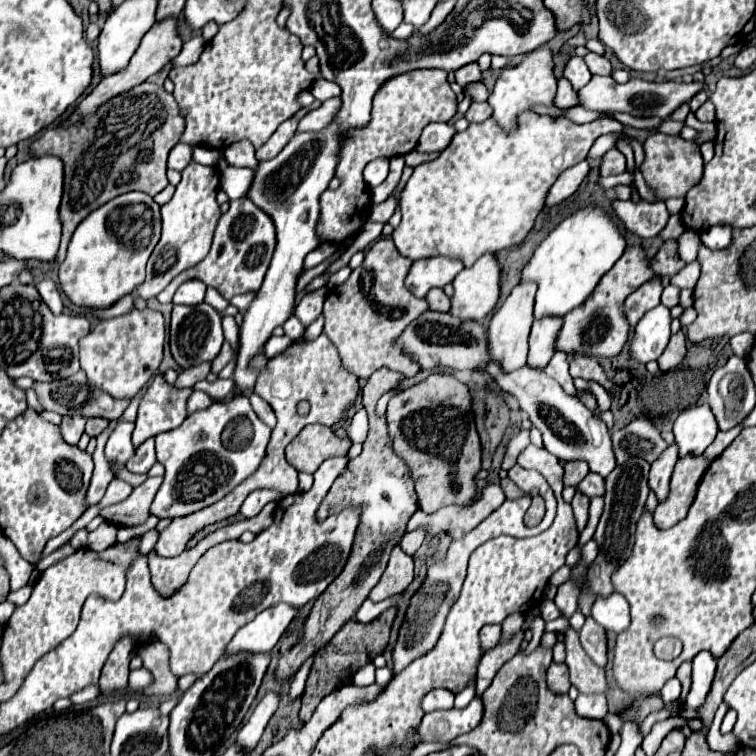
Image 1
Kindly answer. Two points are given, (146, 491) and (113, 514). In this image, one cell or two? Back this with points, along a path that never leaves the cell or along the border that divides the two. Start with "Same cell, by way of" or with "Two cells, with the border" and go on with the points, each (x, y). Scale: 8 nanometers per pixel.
Same cell, by way of (129, 506)

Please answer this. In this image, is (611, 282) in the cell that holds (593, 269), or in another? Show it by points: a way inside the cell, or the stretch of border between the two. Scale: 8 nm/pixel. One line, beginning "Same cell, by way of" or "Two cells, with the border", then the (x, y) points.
Two cells, with the border (587, 299), (590, 298), (592, 291), (598, 286), (601, 278), (613, 269), (617, 260), (622, 256)

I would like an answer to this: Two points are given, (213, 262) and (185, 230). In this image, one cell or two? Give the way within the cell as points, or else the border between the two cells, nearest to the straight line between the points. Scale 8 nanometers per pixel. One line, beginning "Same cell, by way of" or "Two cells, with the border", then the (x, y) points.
Two cells, with the border (157, 298), (181, 272), (196, 266), (207, 256), (213, 241), (215, 228), (222, 215)

